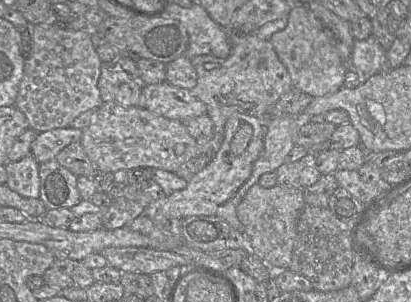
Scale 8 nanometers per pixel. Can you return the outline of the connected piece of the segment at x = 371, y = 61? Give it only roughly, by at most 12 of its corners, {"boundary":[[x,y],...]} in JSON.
{"boundary":[[370,35],[355,40],[349,69],[363,84],[391,68],[386,50]]}

